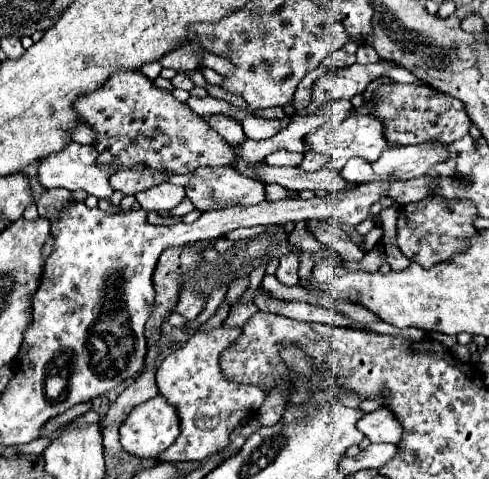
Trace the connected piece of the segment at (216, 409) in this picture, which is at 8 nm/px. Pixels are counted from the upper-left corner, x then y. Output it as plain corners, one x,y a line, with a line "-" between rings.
226,325
210,331
198,331
186,345
172,351
158,367
156,383
160,395
164,395
166,401
178,409
182,431
178,439
164,453
160,453
160,461
202,461
208,455
222,451
228,445
232,429
258,413
262,401
266,399
264,387
232,381
220,369
222,351
226,351
240,337
240,331
240,327

